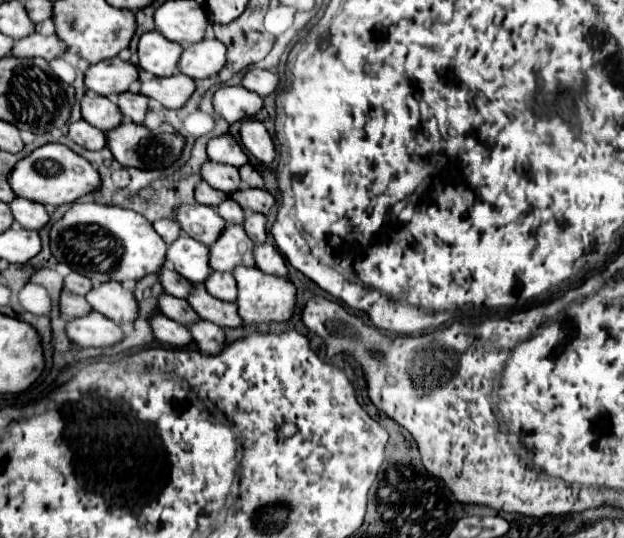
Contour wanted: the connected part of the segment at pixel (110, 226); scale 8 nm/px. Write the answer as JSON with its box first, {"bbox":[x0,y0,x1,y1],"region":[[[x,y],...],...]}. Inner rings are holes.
{"bbox":[49,202,167,282],"region":[[[75,202],[71,210],[53,224],[49,236],[51,252],[57,262],[71,266],[93,282],[141,280],[147,274],[159,272],[165,264],[167,244],[153,230],[151,222],[133,210],[119,206]]]}

